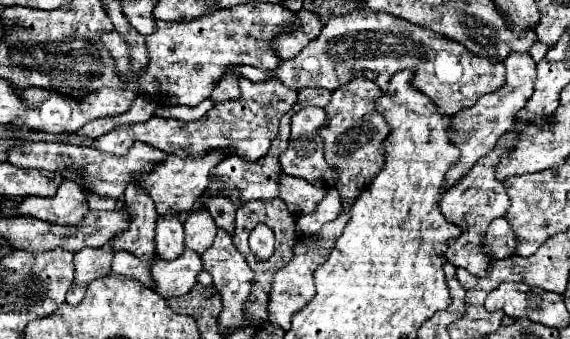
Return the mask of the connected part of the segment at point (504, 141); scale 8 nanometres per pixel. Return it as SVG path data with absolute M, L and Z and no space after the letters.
M515 119L515 125L497 139L493 151L487 153L485 157L481 157L473 165L473 169L469 169L469 173L465 177L461 177L461 181L457 185L447 189L447 193L441 197L443 215L461 229L457 239L449 240L449 249L447 249L445 257L455 267L463 267L463 269L467 269L469 273L473 273L477 277L485 277L489 273L489 265L495 261L495 257L485 253L485 247L481 245L481 241L485 241L485 227L493 219L505 217L505 213L509 209L509 195L507 195L505 183L495 177L495 167L499 165L501 157L507 157L509 153L513 153L515 143L519 141L519 129L527 127L527 125L529 125L529 121Z

